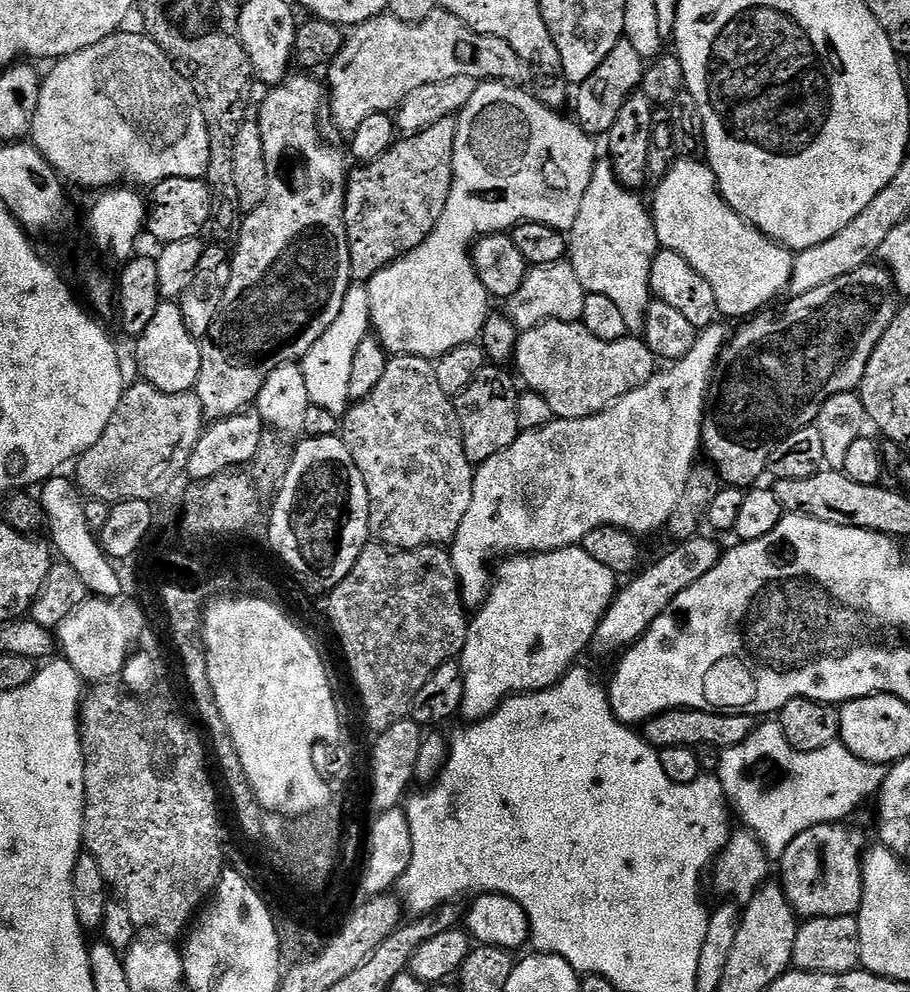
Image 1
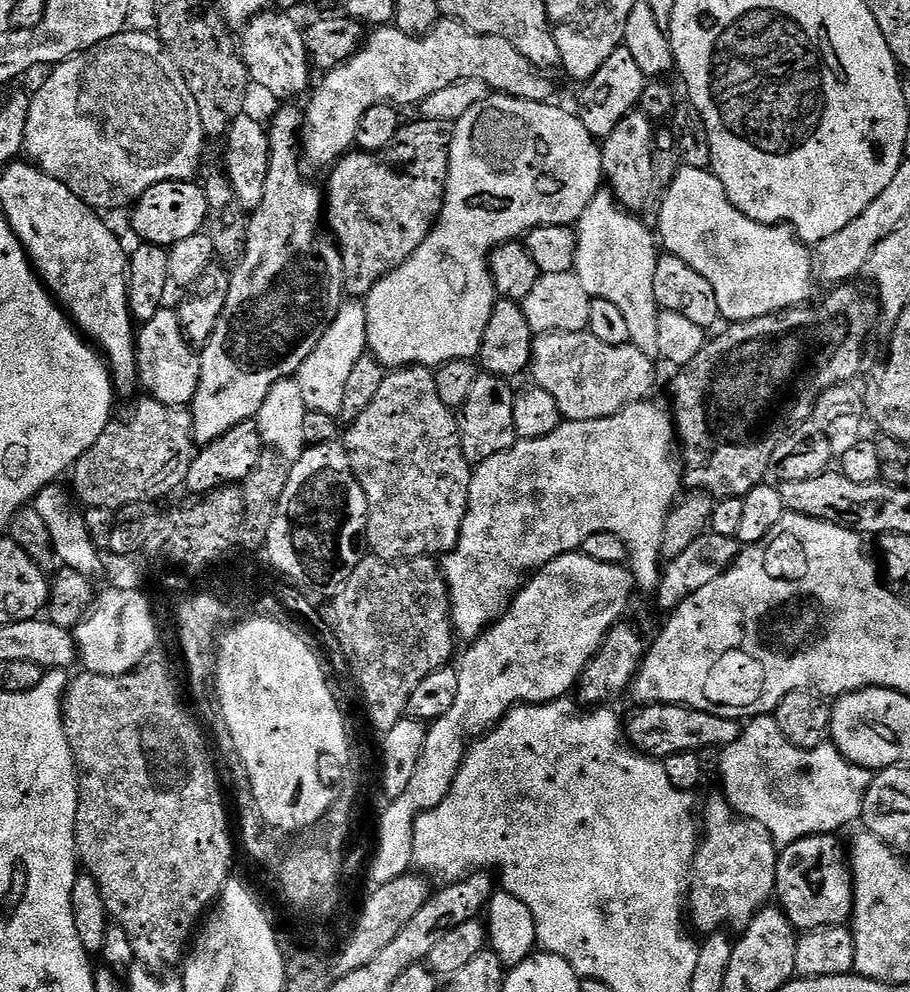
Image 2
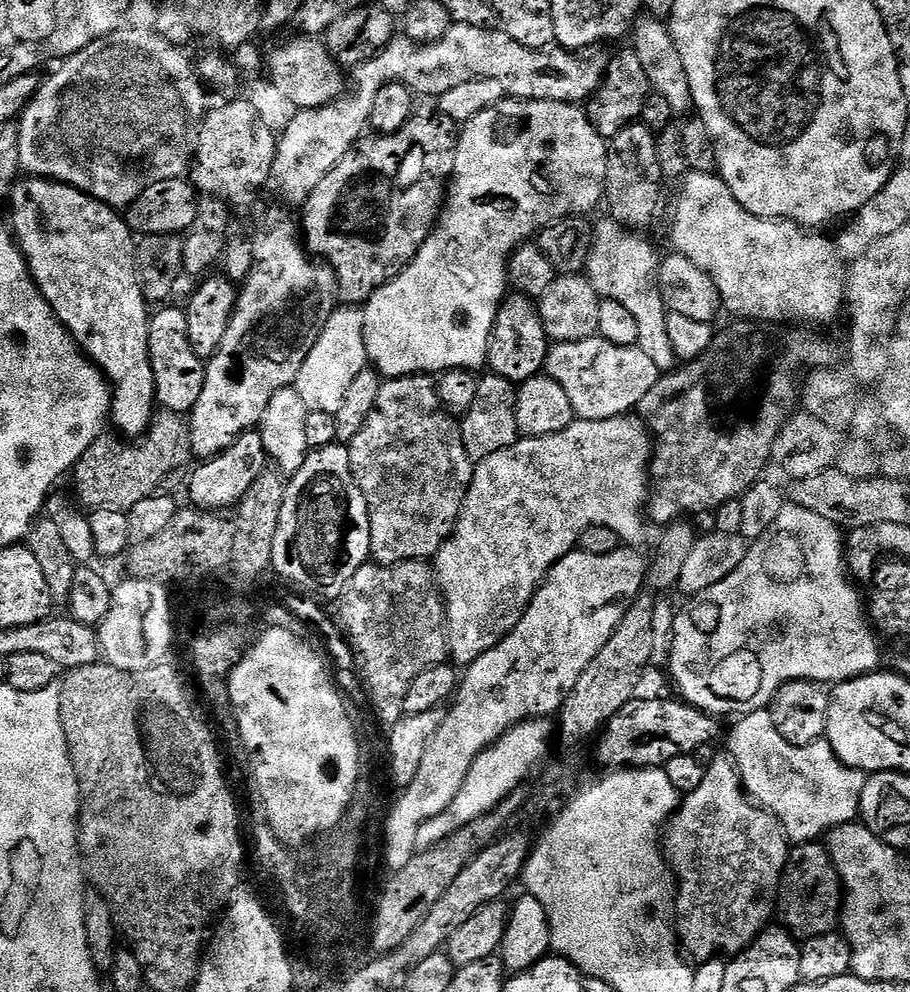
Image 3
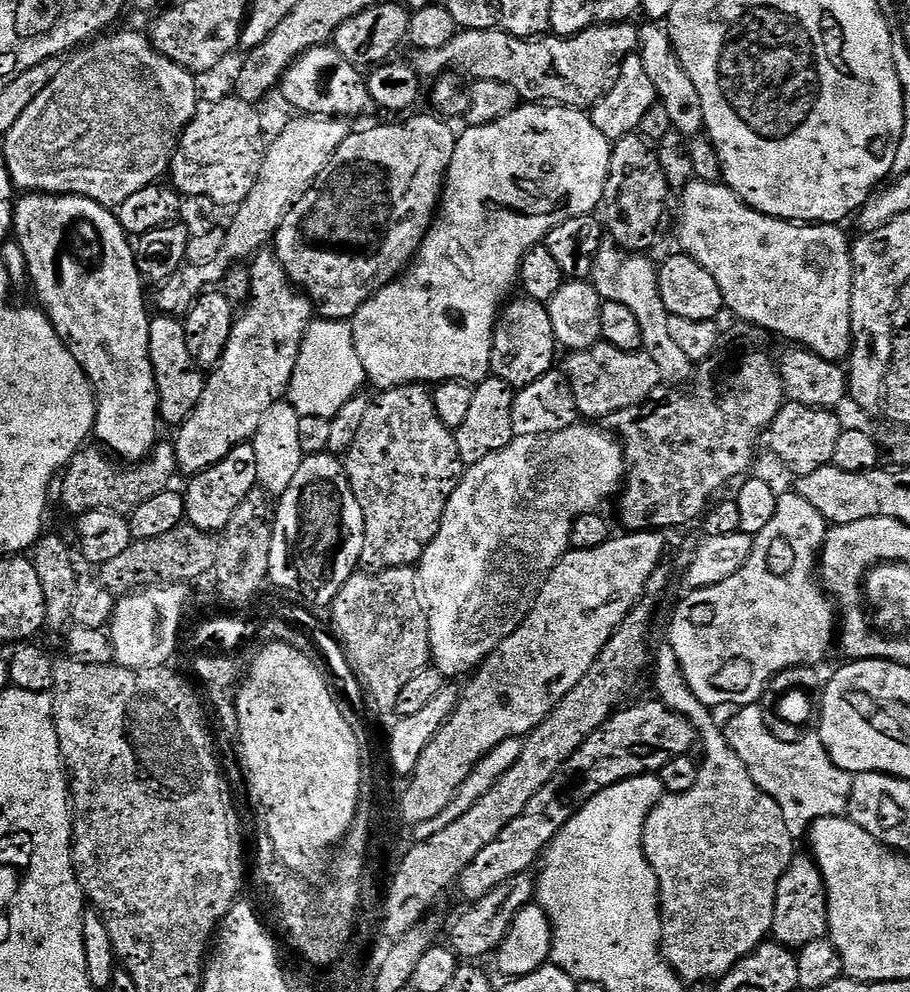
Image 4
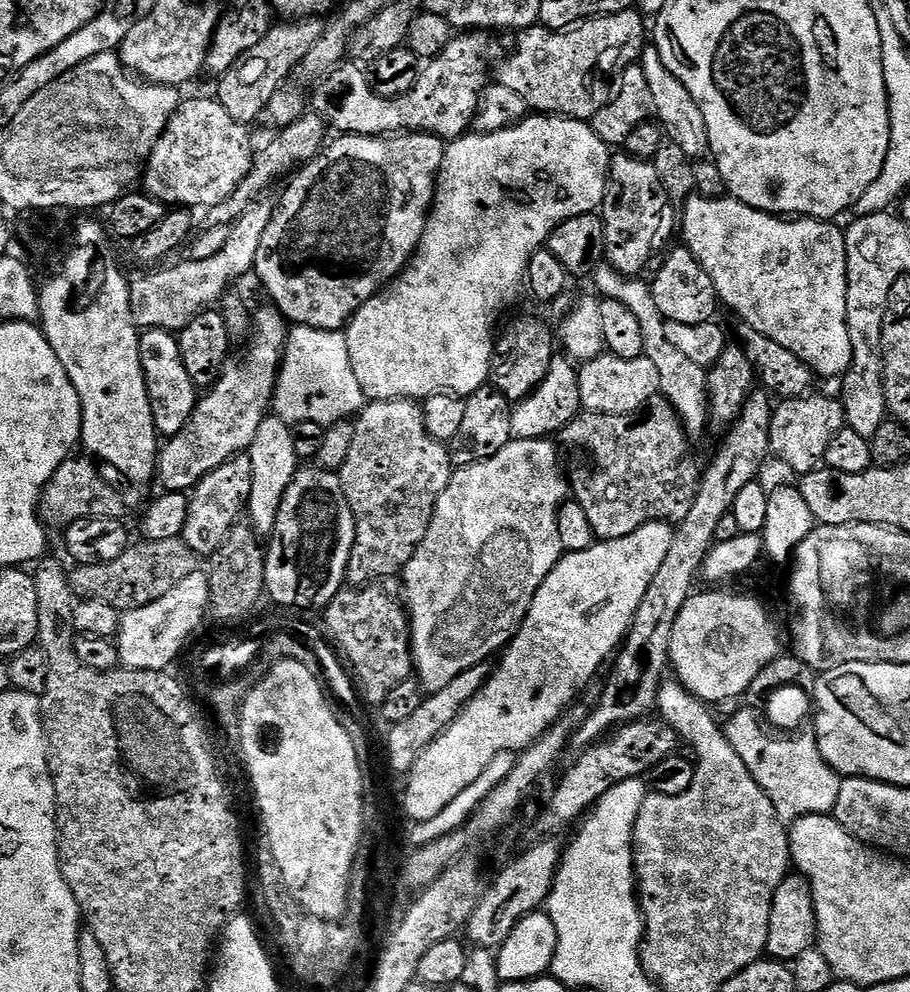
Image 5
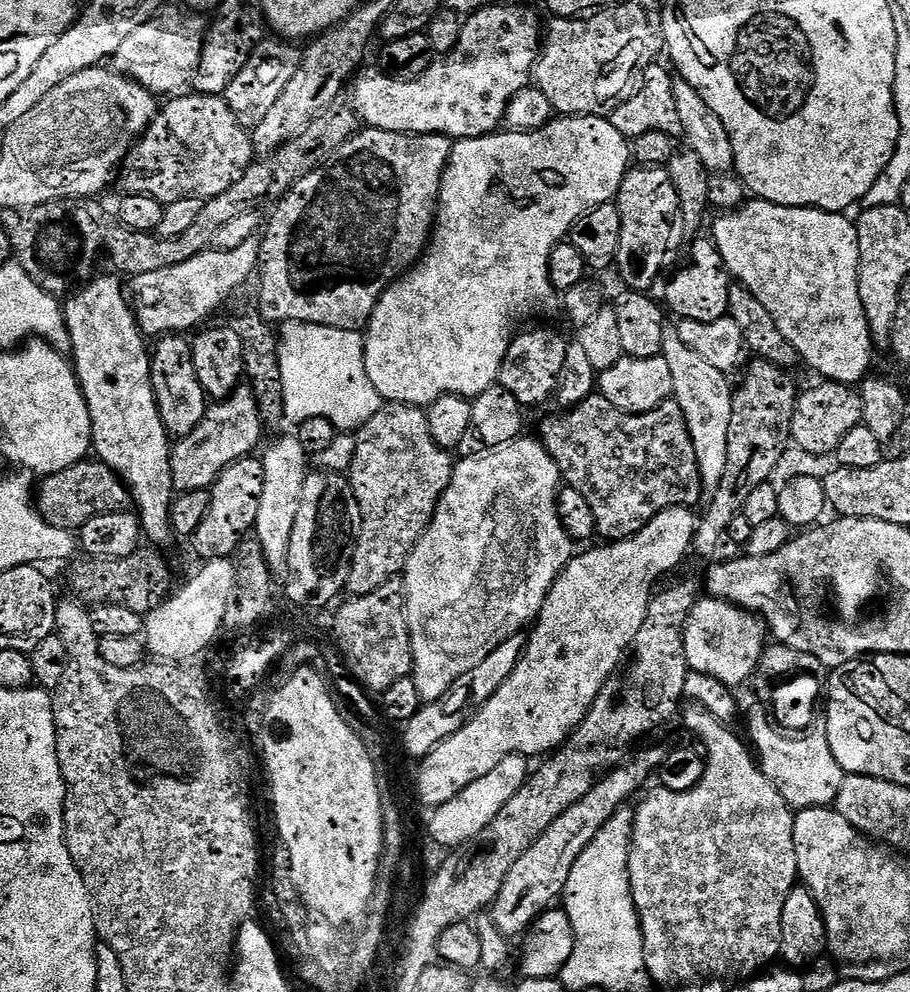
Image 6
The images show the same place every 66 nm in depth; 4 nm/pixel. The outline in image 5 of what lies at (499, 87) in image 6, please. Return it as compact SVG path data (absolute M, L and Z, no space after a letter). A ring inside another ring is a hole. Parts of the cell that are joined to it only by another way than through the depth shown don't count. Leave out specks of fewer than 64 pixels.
M468 30L453 35L452 41L423 65L416 85L409 92L398 96L383 96L376 92L369 73L360 72L361 65L345 62L329 71L324 81L310 96L310 104L333 129L342 134L358 136L386 136L389 134L431 134L441 138L455 138L465 135L473 127L476 113L480 109L482 93L490 83L488 77L488 55L492 52L492 40L487 31Z

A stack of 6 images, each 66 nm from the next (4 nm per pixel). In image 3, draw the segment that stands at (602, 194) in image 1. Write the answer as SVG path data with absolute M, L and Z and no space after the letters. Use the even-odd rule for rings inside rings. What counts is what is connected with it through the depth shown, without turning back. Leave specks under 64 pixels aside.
M604 218L600 225L595 225L592 234L592 246L588 254L586 277L600 298L618 302L621 306L626 306L626 310L630 310L631 317L636 319L638 324L636 344L642 350L642 354L647 354L651 361L654 362L654 366L660 368L661 373L667 374L677 367L678 361L674 350L670 346L669 335L666 334L666 322L670 313L665 308L664 300L660 296L658 273L660 271L661 257L659 255L656 256L655 250L640 236L643 235L623 228L620 224L615 224L610 218Z

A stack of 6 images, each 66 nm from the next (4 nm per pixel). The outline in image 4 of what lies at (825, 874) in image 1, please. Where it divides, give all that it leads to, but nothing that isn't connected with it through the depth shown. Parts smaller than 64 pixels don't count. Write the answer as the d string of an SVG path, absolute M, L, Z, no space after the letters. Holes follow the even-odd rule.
M793 855L786 874L778 882L778 894L774 898L774 922L771 939L786 948L799 950L810 942L825 939L828 934L828 895L822 874L811 855Z

